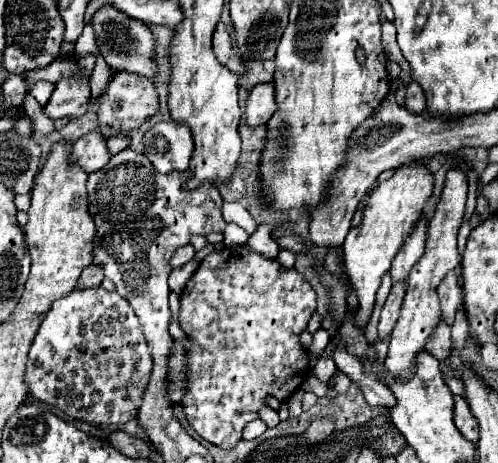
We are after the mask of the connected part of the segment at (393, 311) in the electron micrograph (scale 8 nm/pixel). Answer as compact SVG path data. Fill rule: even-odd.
M396 283L382 307L382 315L380 315L380 323L378 323L378 339L380 341L388 341L394 325L398 323L398 313L402 307L402 299L406 293L406 283Z

